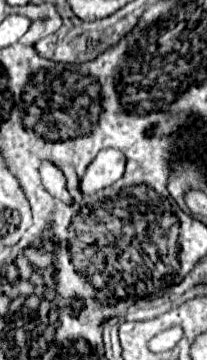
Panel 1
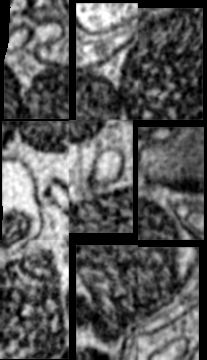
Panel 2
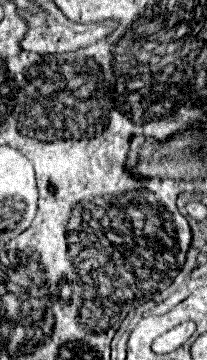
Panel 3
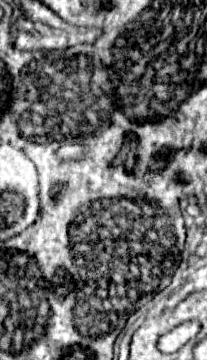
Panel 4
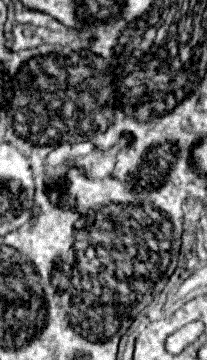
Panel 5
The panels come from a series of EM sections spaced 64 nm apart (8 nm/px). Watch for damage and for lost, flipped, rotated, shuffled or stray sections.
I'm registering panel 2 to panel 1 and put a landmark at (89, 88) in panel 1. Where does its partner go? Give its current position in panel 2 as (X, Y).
(99, 99)

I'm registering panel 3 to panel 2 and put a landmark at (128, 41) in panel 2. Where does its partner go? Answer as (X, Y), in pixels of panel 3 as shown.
(118, 30)

